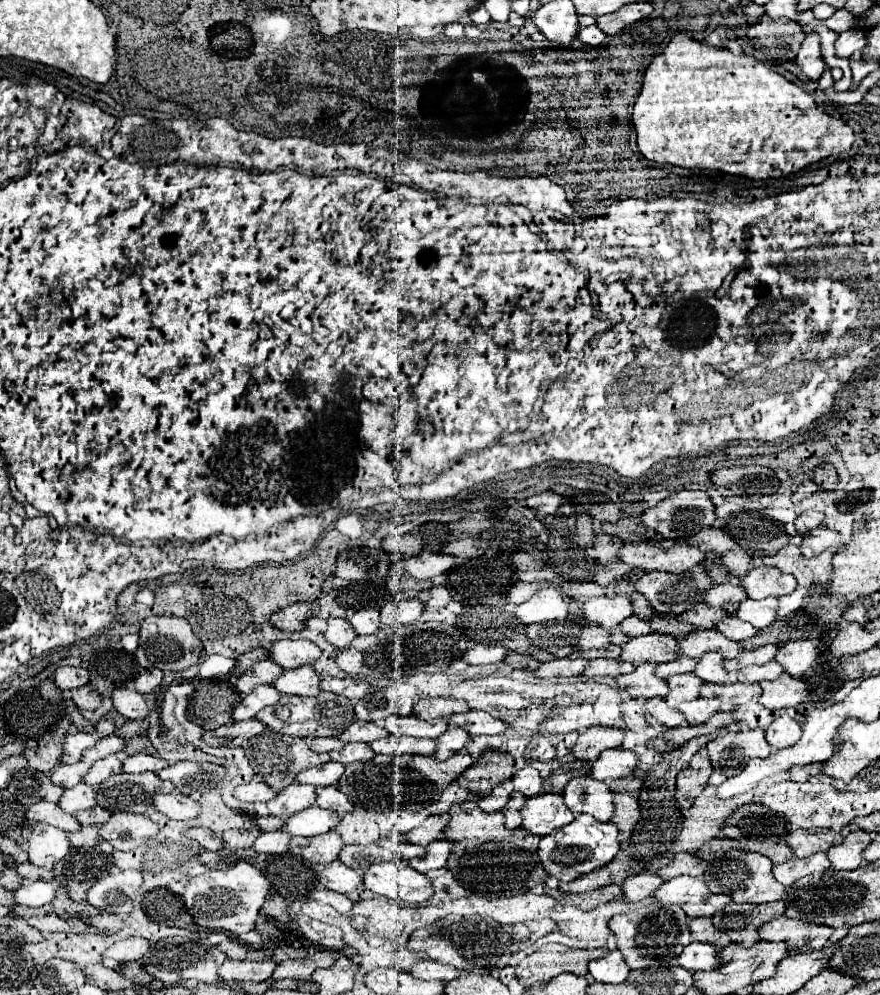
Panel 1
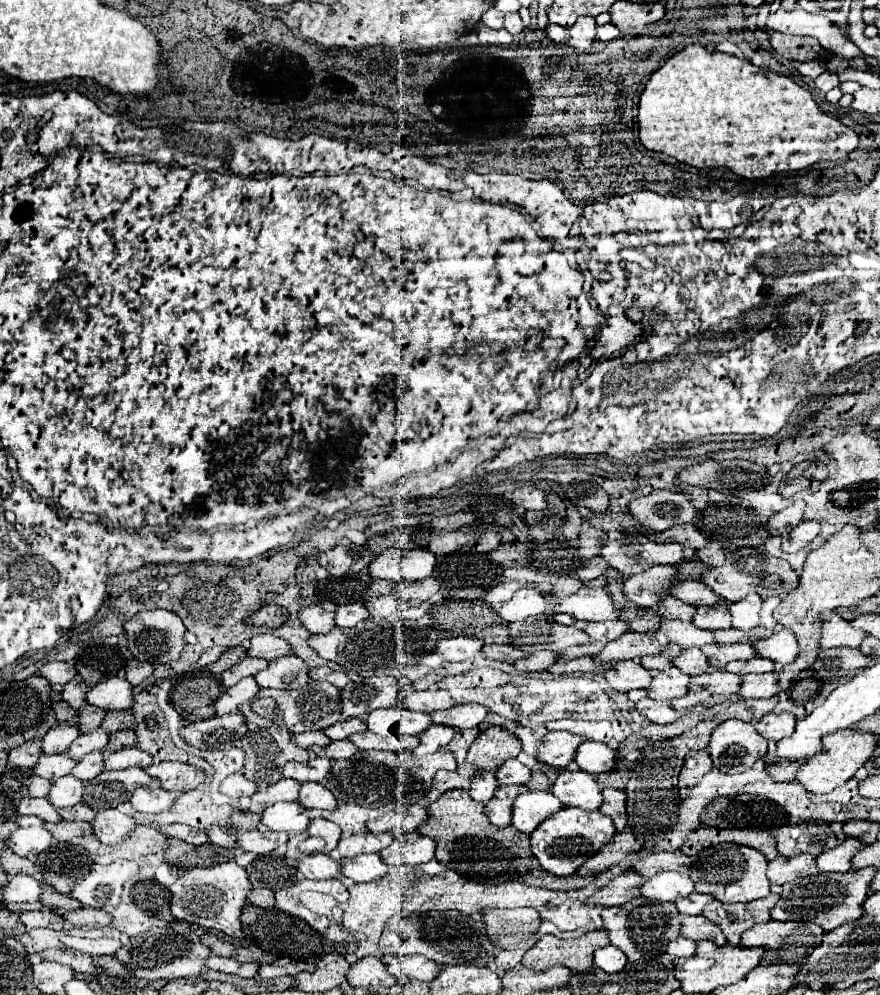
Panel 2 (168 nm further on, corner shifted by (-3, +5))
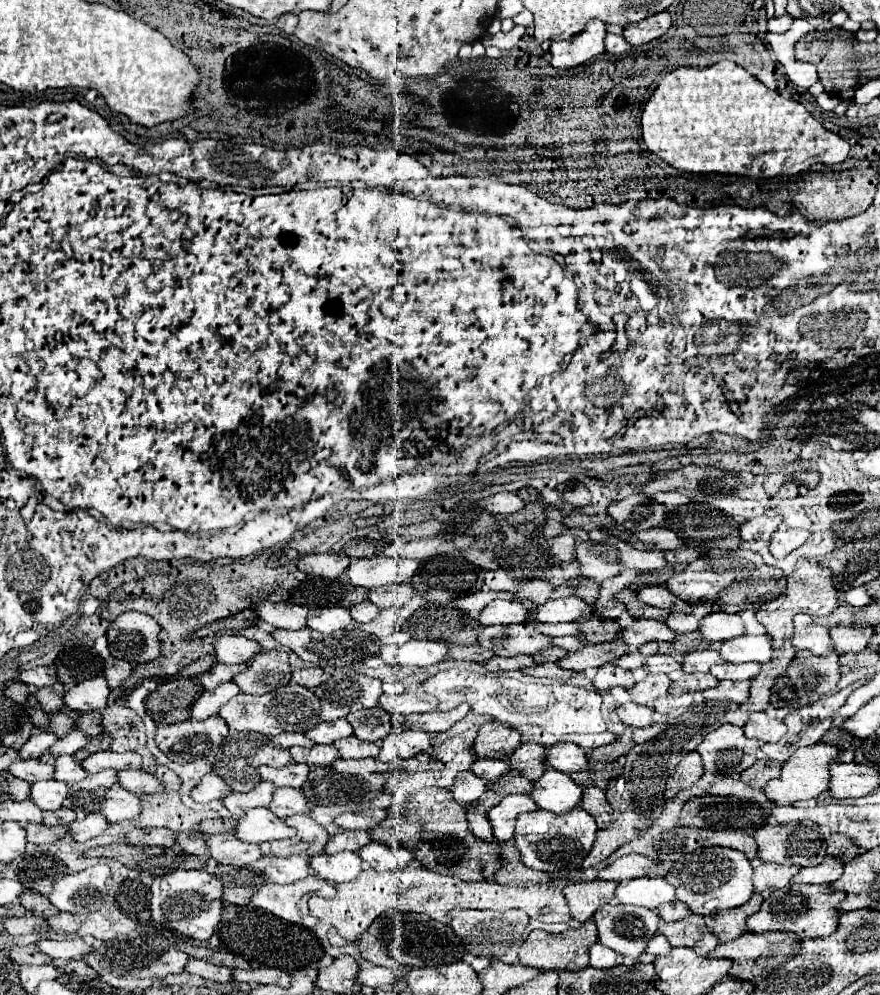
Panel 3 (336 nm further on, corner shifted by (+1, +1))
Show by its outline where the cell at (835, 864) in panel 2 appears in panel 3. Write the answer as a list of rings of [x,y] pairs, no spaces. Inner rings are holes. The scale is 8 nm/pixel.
[[[827,856],[819,866],[801,868],[791,878],[791,882],[797,882],[797,884],[833,884],[837,878],[841,878],[841,874],[843,874],[843,862]]]

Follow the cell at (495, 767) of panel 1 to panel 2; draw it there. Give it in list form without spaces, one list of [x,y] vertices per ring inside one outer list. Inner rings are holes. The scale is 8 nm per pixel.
[[[493,726],[487,728],[477,736],[473,746],[469,748],[467,762],[473,764],[477,770],[497,770],[501,762],[517,758],[521,752],[521,742],[507,730]]]

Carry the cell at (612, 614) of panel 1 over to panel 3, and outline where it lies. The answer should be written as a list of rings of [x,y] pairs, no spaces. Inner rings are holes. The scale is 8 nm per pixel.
[[[565,596],[565,598],[555,598],[547,600],[545,604],[537,606],[535,610],[535,620],[537,622],[573,622],[581,616],[589,616],[589,604],[585,604],[579,596]]]

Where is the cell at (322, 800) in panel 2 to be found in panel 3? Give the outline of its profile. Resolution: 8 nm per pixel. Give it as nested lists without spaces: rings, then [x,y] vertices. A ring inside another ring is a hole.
[[[277,788],[273,792],[269,810],[273,810],[273,814],[277,814],[279,818],[289,818],[295,814],[309,814],[309,806],[307,806],[307,800],[303,798],[303,792],[295,788]]]

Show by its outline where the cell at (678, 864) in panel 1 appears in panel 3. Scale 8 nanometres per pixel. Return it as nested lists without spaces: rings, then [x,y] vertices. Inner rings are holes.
[[[627,854],[613,864],[605,866],[599,870],[597,880],[615,880],[615,882],[625,882],[629,878],[639,878],[639,876],[657,876],[661,866],[645,856],[639,854]]]

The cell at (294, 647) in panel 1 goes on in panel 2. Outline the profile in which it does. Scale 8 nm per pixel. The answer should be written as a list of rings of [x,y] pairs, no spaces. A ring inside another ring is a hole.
[[[273,634],[253,636],[249,650],[247,650],[249,656],[257,656],[257,658],[265,658],[265,660],[277,660],[281,656],[289,656],[289,652],[291,652],[291,644]]]

